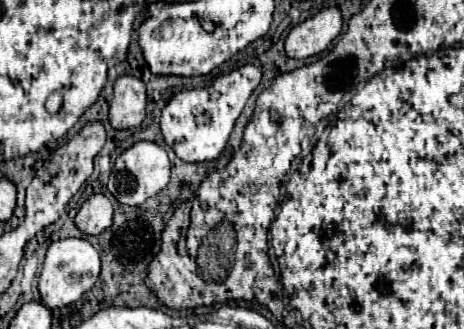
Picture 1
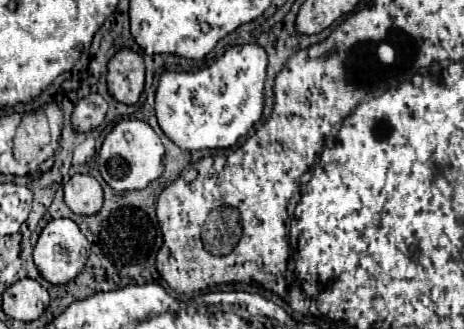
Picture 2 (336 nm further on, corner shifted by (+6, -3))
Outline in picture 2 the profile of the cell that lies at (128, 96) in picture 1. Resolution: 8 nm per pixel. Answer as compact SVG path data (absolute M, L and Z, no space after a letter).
M119 50L109 60L107 72L109 94L117 102L135 104L143 92L143 84L145 84L143 58L133 50Z

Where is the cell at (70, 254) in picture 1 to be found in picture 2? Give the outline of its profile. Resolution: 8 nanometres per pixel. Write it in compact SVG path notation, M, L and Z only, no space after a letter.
M57 218L57 220L51 220L39 234L39 240L33 248L33 258L35 258L35 266L41 272L41 276L53 286L61 286L77 278L77 274L85 268L85 262L89 256L87 252L89 252L89 242L81 234L79 226L73 220Z

